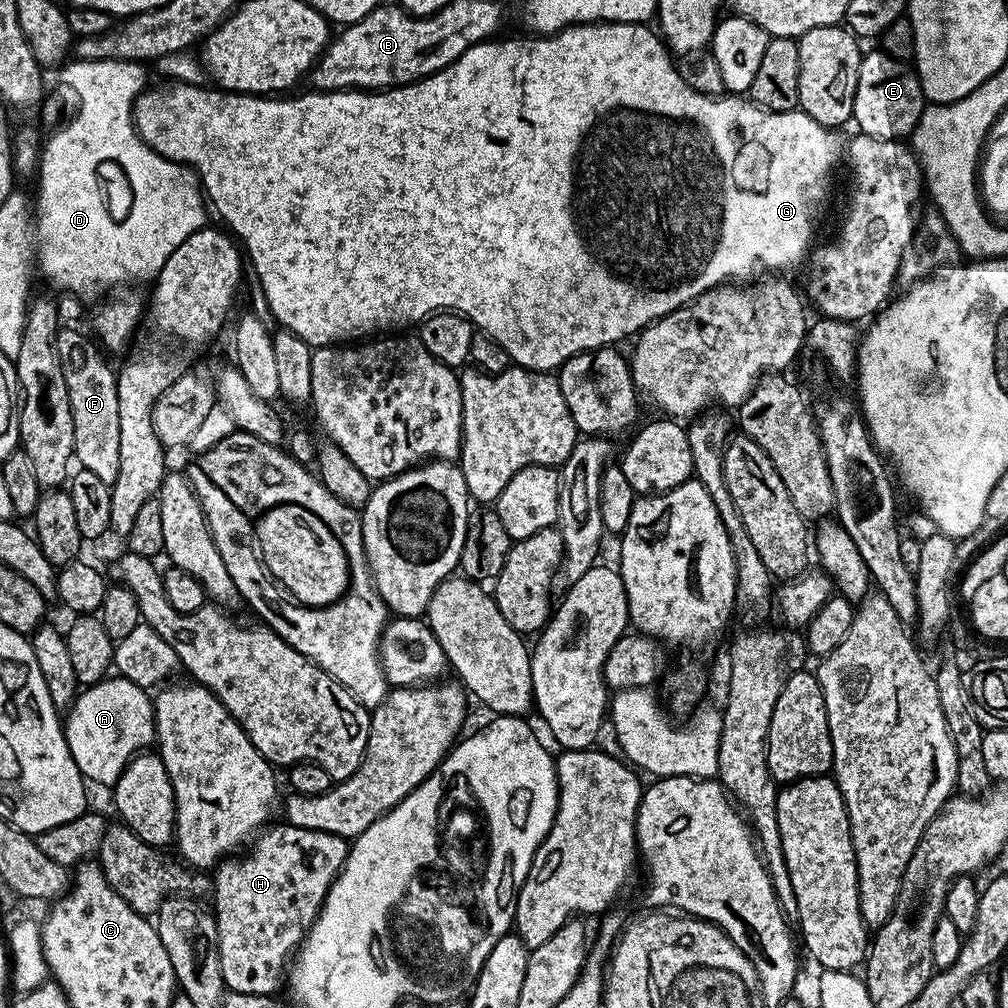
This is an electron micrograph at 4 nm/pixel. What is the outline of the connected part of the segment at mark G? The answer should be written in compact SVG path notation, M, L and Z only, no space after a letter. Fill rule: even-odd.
M601 22L601 23L599 23L599 24L577 24L577 25L575 25L575 26L573 26L573 27L571 27L571 28L564 28L564 29L562 29L562 30L561 30L561 31L560 31L560 32L554 32L554 33L551 33L551 34L536 34L536 35L533 35L533 36L532 36L532 37L531 37L531 38L528 38L528 39L532 39L532 40L500 40L500 39L501 39L501 38L492 38L492 39L489 39L489 40L488 40L488 41L487 41L487 42L485 42L485 43L483 43L483 44L475 44L475 46L474 46L474 47L473 47L473 48L471 48L471 49L470 49L470 50L466 50L466 54L462 54L462 55L461 55L461 56L460 56L460 57L458 57L458 58L457 58L457 60L456 60L456 61L455 61L455 62L453 62L453 64L451 64L451 65L450 65L450 66L446 66L446 67L445 67L445 68L444 68L444 69L442 69L442 71L440 71L440 72L435 72L435 73L434 73L434 74L433 74L433 76L424 76L424 77L423 77L423 78L421 78L421 80L415 80L415 81L414 81L414 82L413 82L413 84L401 84L401 85L400 85L400 87L399 87L399 88L385 88L385 89L383 89L383 90L345 90L345 91L342 91L342 92L322 92L322 91L319 91L319 90L308 90L308 93L306 93L306 94L305 94L305 96L300 96L300 97L298 97L298 98L297 98L297 100L284 100L284 99L288 99L288 98L269 98L269 97L268 97L268 96L267 96L267 95L264 95L264 94L249 94L249 93L247 93L247 92L225 92L225 91L223 91L223 90L217 90L217 89L216 89L216 88L215 88L215 87L212 87L212 88L213 88L213 89L212 89L212 88L208 88L208 87L209 87L209 86L201 86L201 85L198 85L198 84L181 84L181 83L179 83L179 82L176 82L176 83L173 83L173 84L172 84L172 85L171 85L171 86L168 86L168 87L172 87L172 88L152 88L152 87L149 87L149 88L148 88L148 89L147 89L147 90L145 90L145 91L143 91L143 92L141 92L141 93L140 93L140 95L139 95L139 96L137 96L137 98L136 98L136 102L135 102L135 104L133 104L133 105L132 105L132 122L133 122L133 124L135 124L135 125L136 125L136 132L137 132L137 133L138 133L138 135L140 135L140 138L141 138L141 140L143 140L143 141L144 141L144 143L145 143L145 144L147 144L147 145L148 145L148 147L150 147L150 148L152 148L152 149L154 149L154 151L155 151L155 152L156 152L156 153L157 153L157 154L158 154L158 155L159 155L159 156L164 156L164 157L166 157L166 158L167 158L167 160L172 160L172 161L173 161L173 162L175 162L175 164L182 164L182 165L185 165L185 166L187 166L187 167L188 167L188 168L189 168L189 169L192 169L192 170L194 170L194 172L195 172L195 175L196 175L196 176L197 176L197 177L198 177L198 183L199 183L199 185L200 185L200 187L201 187L201 189L202 189L202 191L203 191L203 193L204 193L204 195L205 195L205 197L206 197L206 200L207 200L207 203L208 203L208 204L209 204L209 205L211 205L211 207L212 207L212 204L213 204L213 206L214 206L214 207L216 207L216 212L217 212L217 214L218 214L218 215L220 215L220 216L221 216L221 218L222 218L222 219L224 219L224 220L225 220L225 222L224 222L224 221L223 221L223 223L224 223L224 224L225 224L225 225L226 225L226 228L227 228L227 231L228 231L228 232L229 232L229 233L231 233L231 235L232 235L232 236L233 236L233 237L235 237L235 239L236 239L236 240L237 240L237 241L239 241L239 243L240 243L240 244L241 244L241 245L242 245L242 248L243 248L243 251L244 251L244 252L245 252L245 253L246 253L246 256L247 256L247 259L248 259L248 260L249 260L249 261L250 261L250 268L251 268L251 271L252 271L252 268L253 268L253 270L254 270L254 271L256 271L256 276L257 276L257 278L258 278L258 279L260 279L260 288L259 288L259 291L260 291L260 292L261 292L261 293L262 293L262 295L264 295L264 297L265 297L265 298L266 298L266 302L267 302L267 303L268 303L268 308L269 308L269 309L270 309L270 311L271 311L271 312L272 312L272 318L273 318L273 321L275 321L275 323L276 323L276 324L277 324L277 325L279 325L279 327L282 327L282 328L288 328L288 329L289 329L289 330L291 330L291 332L293 332L293 333L294 333L294 334L298 334L298 338L302 338L302 339L303 339L303 340L304 340L304 341L305 341L305 342L306 342L306 343L307 343L307 344L310 344L310 345L313 345L313 346L315 346L315 347L316 347L316 348L327 348L327 347L329 347L329 346L340 346L340 345L343 345L343 344L344 344L344 343L345 343L345 342L356 342L356 341L359 341L359 340L360 340L360 339L361 339L361 338L372 338L372 337L375 337L375 336L376 336L376 335L377 335L377 333L379 333L379 332L376 332L376 331L378 331L378 330L379 330L379 328L388 328L388 329L384 329L384 330L400 330L400 329L403 329L403 328L400 328L400 327L402 327L402 326L403 326L403 324L412 324L412 326L416 326L416 325L419 325L419 323L420 323L420 321L422 321L422 320L425 320L425 319L426 319L426 317L428 317L428 316L431 316L431 315L432 315L432 313L433 313L433 312L442 312L442 311L445 311L445 310L447 310L447 311L449 311L449 312L455 312L455 313L457 313L457 314L459 314L459 315L461 315L461 316L465 316L465 317L466 317L466 318L467 318L467 319L468 319L468 320L469 320L469 321L470 321L470 322L471 322L471 324L472 324L472 325L473 325L473 326L475 326L475 327L476 327L476 328L477 328L477 329L479 329L479 331L481 331L481 332L484 332L484 333L485 333L485 334L487 334L487 335L488 335L488 336L489 336L489 337L490 337L490 338L494 338L494 342L498 342L498 346L502 346L502 350L506 350L506 354L507 354L507 355L508 355L508 358L509 358L509 361L511 361L511 363L512 363L512 364L513 364L513 365L515 365L515 367L518 367L518 368L528 368L528 369L529 369L529 370L531 370L531 371L532 371L532 372L551 372L551 373L555 373L555 372L556 372L556 371L557 371L557 370L558 370L558 369L560 369L560 368L561 368L561 367L562 367L562 366L563 366L563 365L564 365L564 364L565 364L565 363L566 363L566 361L568 361L568 360L569 360L569 359L570 359L570 358L574 358L574 354L578 354L578 353L579 353L579 352L593 352L593 350L594 350L594 349L596 349L596 348L606 348L606 347L609 347L609 346L616 346L616 345L619 345L619 344L620 344L620 343L621 343L621 342L620 342L620 341L619 341L619 340L624 340L624 339L626 339L626 338L627 338L627 336L629 336L629 338L632 338L632 337L635 337L635 336L636 336L636 335L637 335L637 333L639 333L639 332L640 332L640 331L641 331L641 330L643 330L643 329L645 329L645 328L647 328L647 327L648 327L648 325L650 325L650 324L653 324L653 323L654 323L654 322L655 322L655 320L661 320L661 319L662 319L662 317L664 317L664 316L665 316L665 315L666 315L666 314L670 314L670 313L671 313L671 312L673 312L673 311L674 311L674 310L678 310L678 309L679 309L679 308L681 308L681 307L682 307L682 305L683 305L683 304L689 304L689 302L691 302L691 301L692 301L692 300L697 300L697 299L698 299L698 297L699 297L699 296L701 296L701 295L702 295L702 293L704 293L704 292L709 292L709 291L710 291L710 290L711 290L711 289L712 289L712 288L718 288L718 287L721 287L721 286L724 286L724 285L727 285L727 284L728 284L728 283L729 283L729 282L748 282L748 281L751 281L751 280L752 280L752 279L753 279L753 278L756 278L756 277L759 277L759 276L760 276L760 275L761 275L761 274L764 274L764 273L767 273L767 272L764 272L764 271L766 271L766 270L767 270L767 268L770 268L770 269L771 269L771 270L772 270L772 271L774 271L774 272L771 272L771 273L774 273L774 274L776 274L776 273L779 273L779 272L776 272L776 271L778 271L778 270L779 270L779 268L792 268L792 267L794 267L794 266L795 266L795 264L800 264L800 263L801 263L801 264L800 264L800 265L803 265L803 264L804 264L804 263L805 263L805 260L806 260L806 257L807 257L807 256L808 256L808 255L809 255L809 252L810 252L810 249L811 249L811 248L812 248L812 247L813 247L813 244L814 244L814 241L812 241L812 227L814 227L814 226L815 226L815 224L816 224L816 219L818 219L818 218L819 218L819 216L820 216L820 211L822 211L822 210L823 210L823 208L824 208L824 203L826 203L826 202L827 202L827 200L828 200L828 191L830 191L830 190L831 190L831 188L832 188L832 171L834 171L834 170L835 170L835 168L836 168L836 163L838 163L838 162L839 162L839 160L840 160L840 163L841 163L841 160L842 160L842 140L841 140L841 144L840 144L840 135L841 135L841 133L840 133L840 132L839 132L839 131L836 131L836 130L829 130L829 129L826 129L826 128L823 128L823 127L822 127L822 125L821 125L821 124L819 124L819 123L818 123L818 122L814 122L814 118L810 118L810 117L809 117L809 116L808 116L808 115L807 115L807 114L806 114L806 113L804 113L804 112L802 112L802 111L799 111L799 110L797 110L797 111L794 111L794 112L767 112L767 111L766 111L766 109L764 109L764 108L760 108L760 107L759 107L759 106L757 106L757 104L754 104L754 103L752 103L752 101L751 101L751 99L748 99L748 98L741 98L741 97L740 97L740 96L739 96L739 95L736 95L736 94L723 94L723 95L719 95L719 96L707 96L707 95L706 95L706 94L704 94L704 93L699 93L699 92L698 92L698 90L694 90L694 89L691 89L691 88L690 88L690 86L688 86L688 85L687 85L687 84L686 84L686 82L684 82L684 81L683 81L683 80L682 80L682 78L681 78L681 77L680 77L680 74L679 74L679 70L678 70L678 68L677 68L677 65L676 65L676 64L675 64L675 63L674 63L674 61L673 61L673 62L672 62L672 60L673 60L673 57L672 57L672 56L671 56L671 55L670 55L670 52L669 52L669 49L668 49L668 48L667 48L667 47L666 47L666 45L665 45L665 42L664 42L664 40L663 40L663 39L661 39L661 37L660 37L660 36L659 36L659 35L657 35L657 33L656 33L656 32L655 32L655 31L653 31L653 32L654 32L654 33L652 33L652 32L651 32L651 30L650 30L650 29L648 29L648 26L645 26L645 25L644 25L644 24L605 24L605 23L603 23L603 22Z

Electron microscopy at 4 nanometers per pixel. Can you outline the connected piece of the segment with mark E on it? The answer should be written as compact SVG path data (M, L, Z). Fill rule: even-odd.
M883 50L875 51L865 51L860 57L852 120L863 135L903 141L911 137L926 107L920 78L905 61L890 58Z

